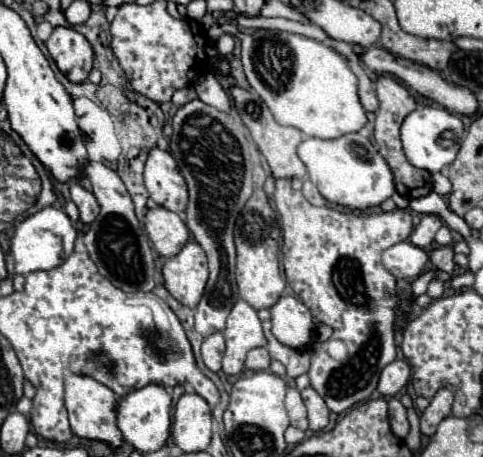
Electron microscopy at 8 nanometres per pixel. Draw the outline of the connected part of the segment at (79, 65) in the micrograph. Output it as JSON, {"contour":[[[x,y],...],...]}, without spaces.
{"contour":[[[58,26],[46,40],[46,48],[70,82],[84,82],[88,78],[94,52],[90,42],[80,32],[70,26]]]}

